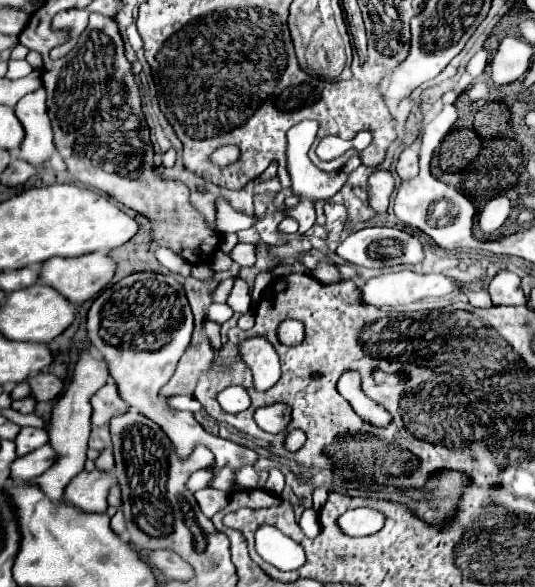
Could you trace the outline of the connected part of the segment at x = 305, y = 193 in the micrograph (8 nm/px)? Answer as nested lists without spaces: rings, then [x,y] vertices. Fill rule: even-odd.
[[[302,120],[294,128],[288,130],[288,152],[286,152],[286,156],[288,156],[288,172],[290,172],[291,188],[300,201],[299,205],[286,210],[286,215],[298,220],[300,230],[297,233],[299,235],[304,235],[304,232],[308,232],[312,228],[312,224],[315,223],[315,203],[318,200],[328,200],[334,196],[346,182],[346,174],[342,170],[338,170],[338,172],[322,172],[310,162],[308,150],[312,146],[312,142],[316,140],[318,128],[320,126],[318,126],[316,120]]]

